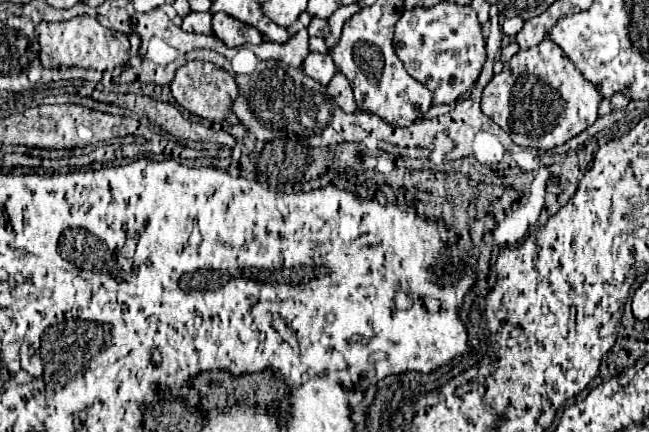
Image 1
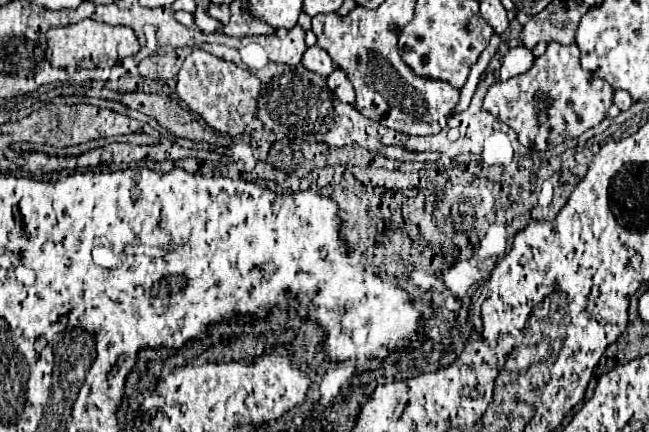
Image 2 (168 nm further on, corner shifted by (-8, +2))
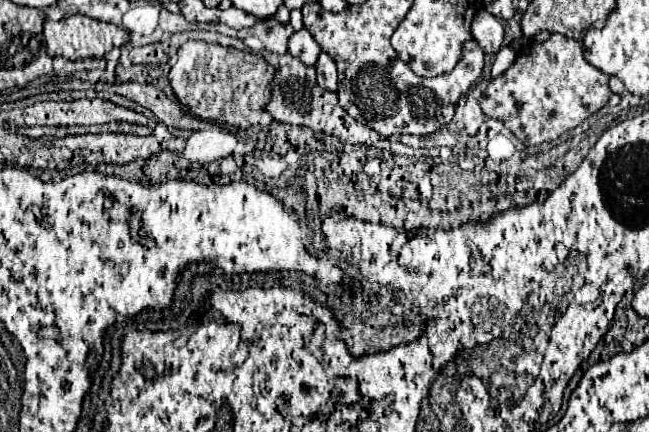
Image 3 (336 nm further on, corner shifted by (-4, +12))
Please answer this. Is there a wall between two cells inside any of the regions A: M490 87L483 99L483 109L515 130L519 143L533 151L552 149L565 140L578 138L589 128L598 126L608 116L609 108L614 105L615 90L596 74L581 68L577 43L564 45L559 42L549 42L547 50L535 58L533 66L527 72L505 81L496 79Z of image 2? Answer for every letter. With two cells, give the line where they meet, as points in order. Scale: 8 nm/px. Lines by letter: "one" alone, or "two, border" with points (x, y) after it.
A: one

